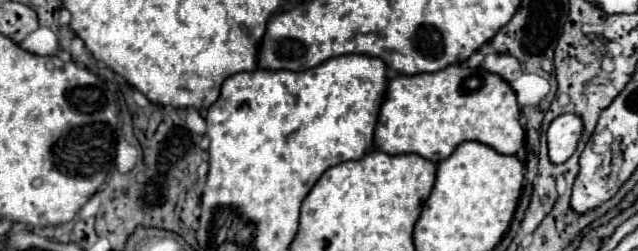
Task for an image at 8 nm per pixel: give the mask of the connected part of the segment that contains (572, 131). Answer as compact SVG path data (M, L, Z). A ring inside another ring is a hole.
M559 116L551 122L547 130L547 146L549 146L549 160L553 164L565 162L577 148L581 138L583 124L579 116Z

